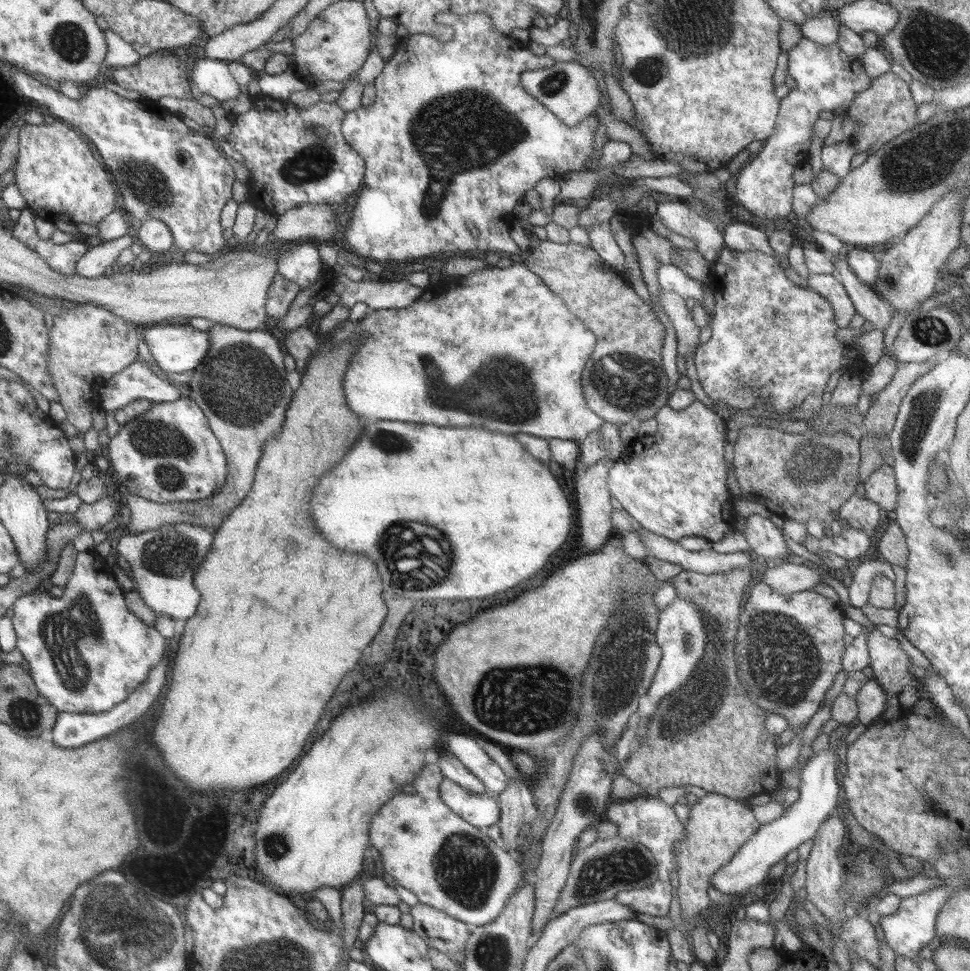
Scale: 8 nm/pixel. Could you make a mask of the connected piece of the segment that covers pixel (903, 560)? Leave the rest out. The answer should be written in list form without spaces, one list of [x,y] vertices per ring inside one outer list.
[[[890,521],[886,531],[880,536],[878,542],[878,550],[875,555],[879,558],[888,561],[890,564],[896,564],[907,568],[909,550],[903,530],[898,526],[898,523]]]

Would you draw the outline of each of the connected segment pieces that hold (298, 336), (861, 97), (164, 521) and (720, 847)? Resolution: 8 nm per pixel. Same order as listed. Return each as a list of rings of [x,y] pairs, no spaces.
[[[308,327],[287,330],[284,336],[284,346],[286,346],[286,352],[295,358],[300,373],[306,370],[308,362],[312,360],[311,356],[321,348],[318,336]]]
[[[893,71],[872,79],[868,89],[858,92],[852,99],[850,108],[845,110],[853,120],[861,122],[855,133],[849,138],[857,153],[874,154],[893,138],[901,136],[918,123],[916,116],[918,104],[914,102],[913,93],[908,83],[898,77]]]
[[[214,323],[208,330],[211,341],[210,353],[194,370],[193,381],[189,382],[188,395],[202,407],[209,418],[213,434],[221,440],[221,446],[228,456],[229,474],[226,484],[210,498],[202,501],[181,501],[181,503],[157,503],[150,499],[130,494],[128,506],[131,517],[126,522],[131,534],[156,530],[177,522],[196,526],[213,526],[214,516],[226,520],[226,516],[237,507],[236,502],[245,500],[253,488],[256,470],[262,451],[270,438],[276,438],[285,422],[288,402],[293,400],[292,388],[286,382],[284,352],[280,342],[262,330],[244,332],[237,327]]]
[[[710,793],[699,800],[697,804],[689,806],[686,834],[683,836],[684,840],[676,846],[676,893],[680,899],[682,919],[686,922],[694,920],[698,914],[713,906],[707,893],[711,878],[722,867],[727,866],[742,845],[761,828],[747,801]]]

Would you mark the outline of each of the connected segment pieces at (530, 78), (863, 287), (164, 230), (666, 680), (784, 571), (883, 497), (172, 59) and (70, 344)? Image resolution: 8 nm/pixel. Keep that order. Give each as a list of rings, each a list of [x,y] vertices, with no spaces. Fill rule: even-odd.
[[[574,61],[556,62],[554,66],[537,71],[526,71],[521,74],[521,82],[534,98],[552,111],[567,127],[574,128],[590,115],[597,114],[600,104],[600,90],[596,78],[588,67]]]
[[[838,253],[831,254],[833,263],[841,272],[843,277],[842,284],[847,290],[850,301],[852,302],[856,313],[864,317],[866,322],[870,322],[872,327],[878,331],[884,331],[890,326],[890,321],[896,314],[894,307],[886,304],[872,287],[855,275],[855,272],[849,267],[848,261],[835,258]]]
[[[157,218],[145,220],[135,235],[137,241],[151,251],[153,263],[166,260],[168,249],[173,244],[173,234],[165,222]]]
[[[676,598],[660,613],[660,624],[657,632],[658,646],[664,651],[654,682],[647,694],[650,701],[657,704],[670,693],[677,691],[693,677],[693,670],[704,657],[708,644],[708,632],[705,630],[701,610],[688,599]]]
[[[789,562],[768,566],[762,576],[766,586],[788,597],[796,592],[812,590],[820,582],[819,569],[812,569],[804,564],[798,565]]]
[[[883,464],[864,480],[864,483],[865,497],[878,504],[882,510],[891,515],[898,500],[894,469],[887,464]]]
[[[152,53],[141,57],[135,65],[110,67],[109,74],[110,80],[126,90],[140,92],[145,100],[157,102],[163,96],[193,99],[190,84],[188,84],[188,66],[184,64],[184,60],[174,54]]]
[[[76,304],[76,307],[62,311],[56,317],[48,317],[49,330],[48,333],[48,376],[54,384],[54,388],[59,392],[61,400],[59,402],[64,407],[67,419],[77,428],[79,435],[82,436],[90,427],[92,427],[92,410],[94,406],[94,398],[96,392],[92,392],[92,388],[100,382],[100,378],[110,378],[114,374],[119,374],[134,364],[134,360],[138,358],[138,332],[136,326],[130,322],[122,320],[121,317],[114,315],[113,312],[104,308],[94,307],[93,305]],[[84,402],[90,402],[90,406],[86,408]]]

